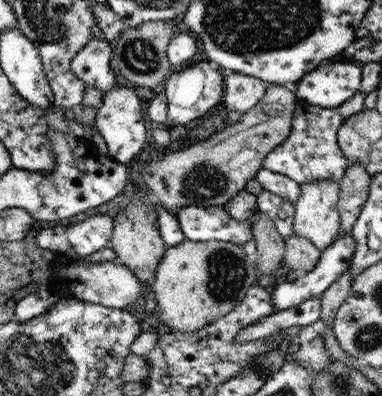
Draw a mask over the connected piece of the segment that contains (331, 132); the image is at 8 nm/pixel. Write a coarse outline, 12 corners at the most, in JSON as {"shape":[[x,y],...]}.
{"shape":[[298,100],[287,139],[262,166],[299,185],[339,182],[350,164],[338,128],[364,108]]}

